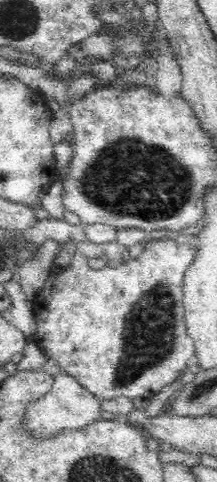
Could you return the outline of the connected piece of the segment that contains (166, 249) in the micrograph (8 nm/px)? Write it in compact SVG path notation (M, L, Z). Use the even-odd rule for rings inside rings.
M160 234L155 235L155 241L154 236L148 239L143 247L138 257L116 267L107 263L99 270L93 270L88 258L76 250L70 267L52 266L49 278L32 301L37 321L32 341L40 345L48 358L57 360L61 373L75 377L96 398L150 398L187 370L188 358L196 354L185 322L183 286L185 272L197 254L197 244L177 243L174 235Z

